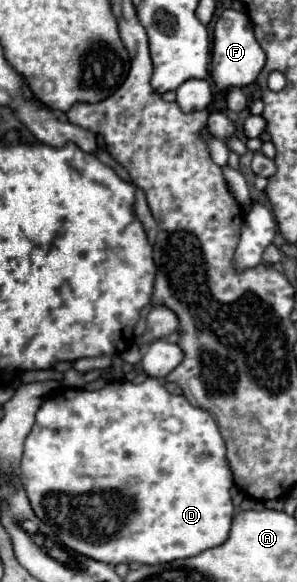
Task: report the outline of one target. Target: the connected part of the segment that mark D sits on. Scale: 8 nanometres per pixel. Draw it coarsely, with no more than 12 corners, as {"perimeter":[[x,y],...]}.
{"perimeter":[[63,390],[21,484],[71,550],[159,564],[235,516],[207,410]]}

